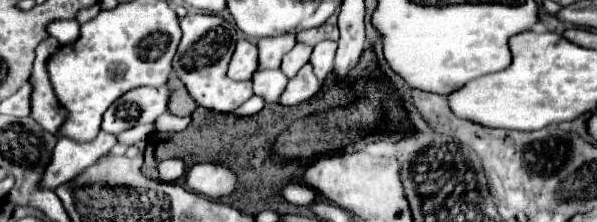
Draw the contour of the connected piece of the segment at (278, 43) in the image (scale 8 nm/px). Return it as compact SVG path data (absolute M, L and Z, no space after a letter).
M283 34L273 38L261 38L259 46L259 68L279 68L283 54L295 46L295 34Z

